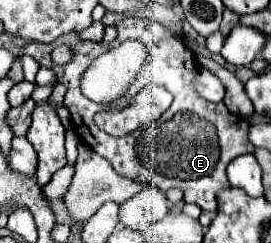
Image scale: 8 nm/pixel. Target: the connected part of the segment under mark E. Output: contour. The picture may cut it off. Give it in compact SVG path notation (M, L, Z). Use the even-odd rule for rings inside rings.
M124 18L116 24L116 30L118 30L118 38L108 46L104 46L102 42L80 42L78 36L74 32L70 32L70 34L60 36L52 44L28 42L22 48L22 52L34 56L34 60L38 60L40 66L54 70L58 82L62 82L68 88L64 104L68 106L68 110L72 114L72 124L74 124L76 136L82 142L86 142L88 146L92 146L92 150L96 150L100 156L104 156L120 176L126 176L126 178L130 178L134 182L142 182L142 184L154 184L164 192L170 188L180 188L184 192L186 202L194 202L202 210L216 214L216 210L218 210L216 194L224 188L230 188L230 182L226 176L226 166L236 156L254 152L254 144L248 140L248 130L252 124L248 124L248 120L244 120L236 114L230 114L222 102L212 104L212 102L200 98L200 94L196 94L196 90L192 88L190 82L192 82L192 74L198 68L198 62L196 62L194 52L184 44L182 38L174 36L170 30L166 30L160 24L154 24L150 20L140 20L140 18ZM126 40L140 40L146 46L146 62L142 64L140 72L136 74L136 80L124 96L120 96L118 100L114 100L110 104L92 102L90 98L86 98L80 92L82 74L92 64L92 60L96 60L100 54L104 54L106 50L112 50L114 46L118 46ZM62 44L70 46L74 56L68 64L58 66L50 60L50 54L56 46L62 46ZM147 84L164 86L174 96L172 106L164 112L168 116L162 114L160 120L146 124L122 138L110 136L94 124L92 118L100 110L128 106Z

